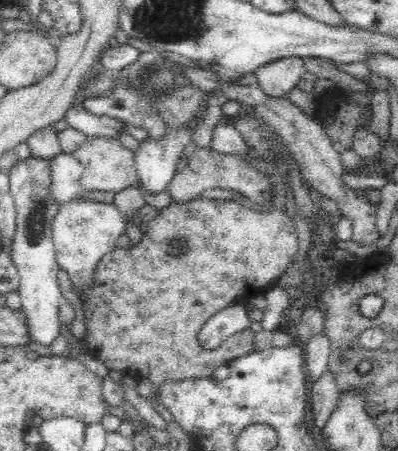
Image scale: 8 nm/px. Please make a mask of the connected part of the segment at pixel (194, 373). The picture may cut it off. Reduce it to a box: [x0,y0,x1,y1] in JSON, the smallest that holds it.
[79,198,299,400]

